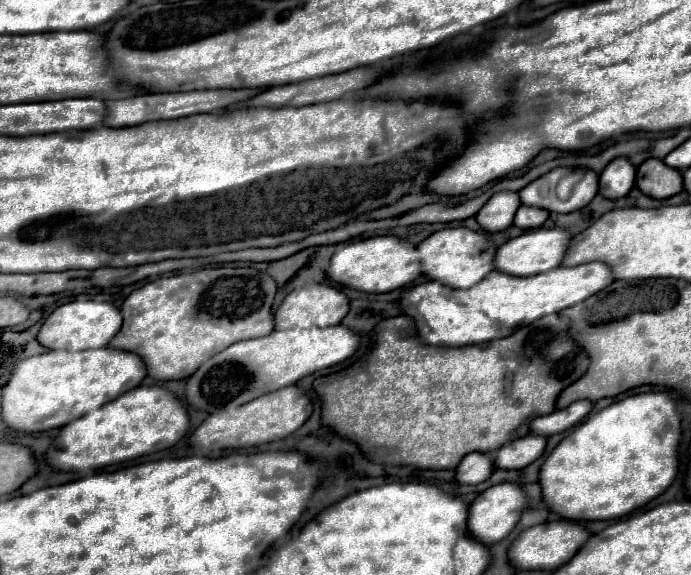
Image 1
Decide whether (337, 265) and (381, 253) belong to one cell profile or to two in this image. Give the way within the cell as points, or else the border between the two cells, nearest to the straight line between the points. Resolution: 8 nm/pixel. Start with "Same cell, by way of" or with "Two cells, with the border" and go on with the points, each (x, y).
Same cell, by way of (355, 251), (379, 251)

